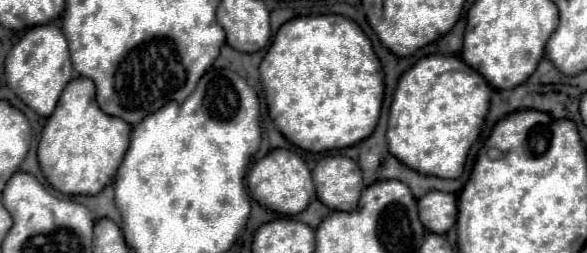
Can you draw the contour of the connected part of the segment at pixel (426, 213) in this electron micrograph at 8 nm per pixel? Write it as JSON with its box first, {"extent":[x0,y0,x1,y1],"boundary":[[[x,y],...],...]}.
{"extent":[419,191,457,235],"boundary":[[[429,191],[419,199],[421,223],[437,235],[445,235],[457,221],[457,197],[453,193]]]}

